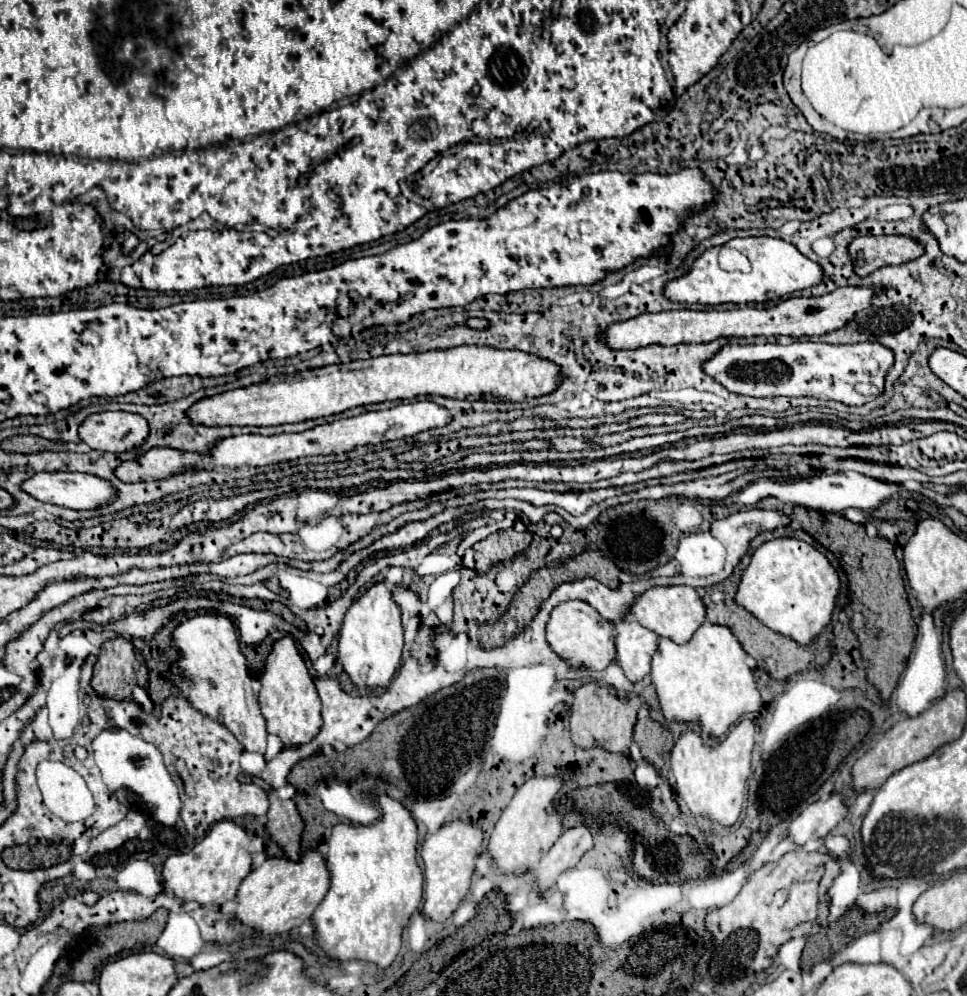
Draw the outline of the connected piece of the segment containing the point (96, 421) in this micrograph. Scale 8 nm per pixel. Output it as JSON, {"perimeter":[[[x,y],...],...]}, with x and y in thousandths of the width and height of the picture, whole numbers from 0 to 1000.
{"perimeter":[[[118,413],[93,417],[83,427],[83,439],[89,447],[103,453],[128,455],[145,449],[153,439],[153,423],[147,417]]]}

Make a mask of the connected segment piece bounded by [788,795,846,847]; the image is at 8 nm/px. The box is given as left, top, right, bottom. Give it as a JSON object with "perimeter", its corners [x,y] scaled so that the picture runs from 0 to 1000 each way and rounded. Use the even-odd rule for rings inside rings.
{"perimeter":[[[860,798],[854,804],[846,804],[836,808],[817,828],[815,828],[815,842],[821,850],[831,850],[838,842],[850,842],[858,836],[858,832],[865,830],[867,824],[875,820],[875,808],[871,806],[871,798]]]}

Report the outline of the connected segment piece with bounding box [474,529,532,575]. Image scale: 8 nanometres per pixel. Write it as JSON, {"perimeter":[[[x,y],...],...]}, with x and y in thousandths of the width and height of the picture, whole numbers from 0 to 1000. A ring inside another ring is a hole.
{"perimeter":[[[525,531],[507,537],[505,541],[490,547],[492,573],[496,577],[505,575],[509,567],[532,561],[538,553],[544,553],[548,545],[550,545],[550,537],[546,533],[536,535],[534,531]]]}

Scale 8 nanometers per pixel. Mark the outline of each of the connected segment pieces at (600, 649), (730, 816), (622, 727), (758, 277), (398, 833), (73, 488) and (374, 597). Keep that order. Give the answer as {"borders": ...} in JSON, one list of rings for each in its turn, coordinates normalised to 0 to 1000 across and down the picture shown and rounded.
{"borders":[[[[585,603],[585,605],[577,607],[569,617],[569,623],[565,630],[565,640],[567,640],[567,648],[571,650],[571,654],[594,672],[606,670],[612,674],[623,674],[637,660],[633,628],[629,623],[625,623],[620,619],[620,615],[604,603]]],[[[767,722],[761,728],[757,728],[753,738],[743,746],[732,748],[732,744],[720,734],[709,734],[697,746],[697,752],[695,752],[697,786],[711,814],[732,824],[745,826],[749,830],[759,828],[763,824],[767,808],[769,808],[771,784],[778,778],[776,756],[780,750],[782,734],[784,730],[778,724]]],[[[608,686],[594,696],[594,706],[592,706],[592,716],[589,716],[589,740],[594,748],[602,752],[623,750],[631,756],[647,758],[654,748],[658,716],[662,714],[662,710],[664,710],[662,700],[641,702],[629,696],[627,690],[620,690],[618,686]]],[[[771,238],[771,240],[757,240],[753,246],[761,248],[765,254],[769,254],[774,258],[776,266],[780,268],[776,276],[747,272],[743,268],[745,248],[736,248],[720,260],[716,272],[711,272],[709,276],[705,276],[689,286],[687,298],[693,302],[701,302],[701,304],[726,304],[726,306],[794,304],[794,302],[805,302],[821,292],[842,288],[852,278],[852,272],[846,264],[838,262],[819,244],[813,244],[809,240]]],[[[401,798],[391,802],[395,812],[395,822],[381,830],[368,830],[350,826],[343,832],[343,840],[339,844],[339,860],[337,870],[341,877],[341,895],[337,897],[335,905],[327,911],[323,919],[325,941],[327,949],[341,961],[352,967],[356,965],[378,965],[387,967],[391,973],[399,973],[414,955],[414,941],[422,923],[428,915],[432,915],[436,905],[436,891],[438,879],[430,866],[430,826],[424,814],[407,804]]],[[[66,473],[37,475],[35,479],[25,483],[25,493],[29,493],[33,499],[41,503],[56,505],[70,511],[101,511],[101,509],[114,507],[120,501],[120,489],[116,487],[116,483],[110,483],[91,475],[66,475]]],[[[397,585],[385,587],[358,615],[350,642],[350,664],[356,676],[370,690],[401,690],[405,684],[418,650],[418,632],[414,626],[414,611],[405,603],[405,595]]]]}

